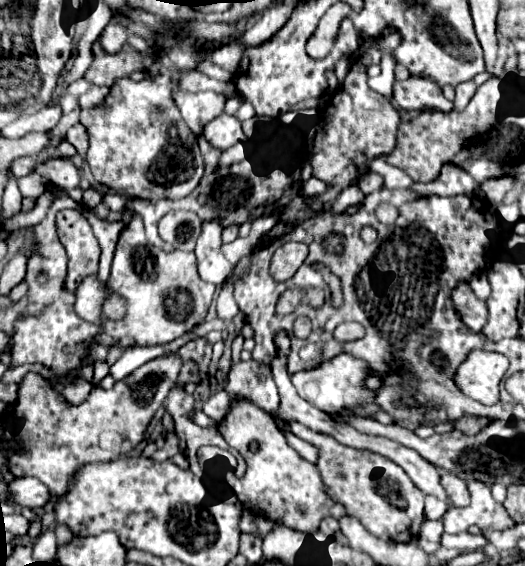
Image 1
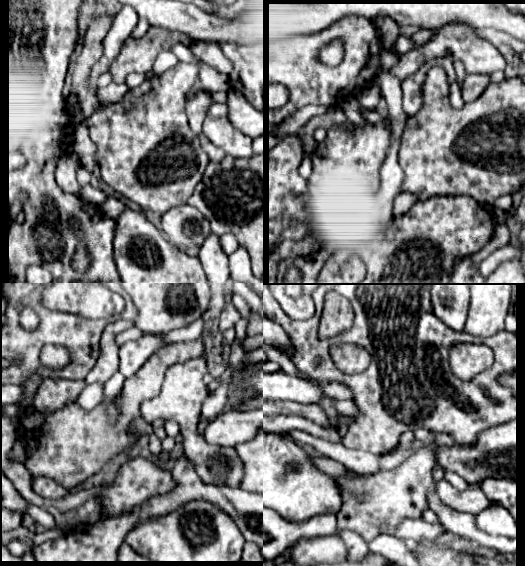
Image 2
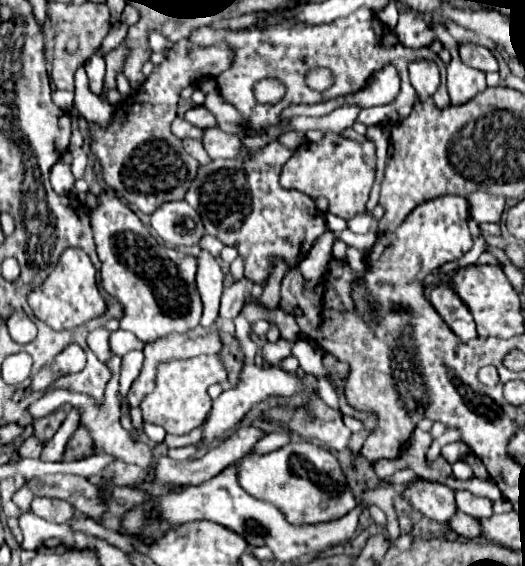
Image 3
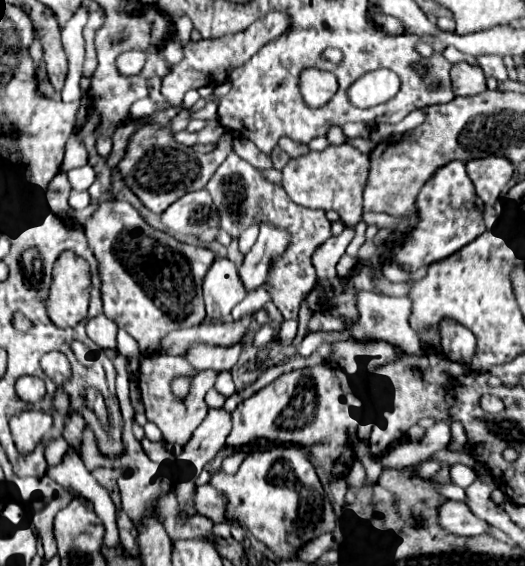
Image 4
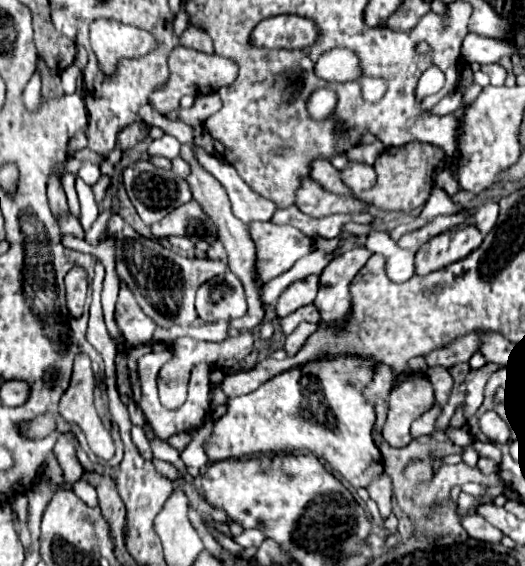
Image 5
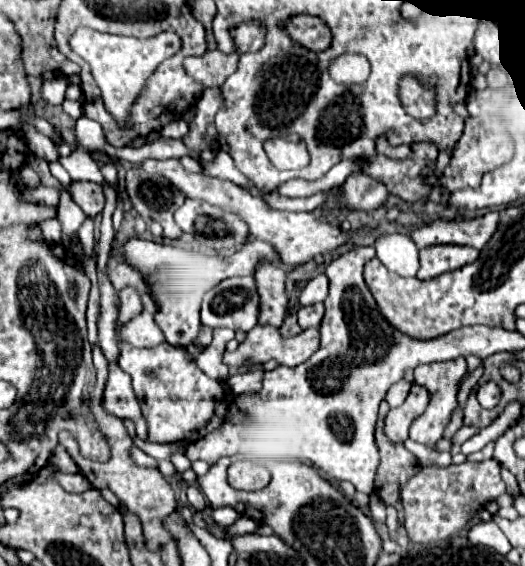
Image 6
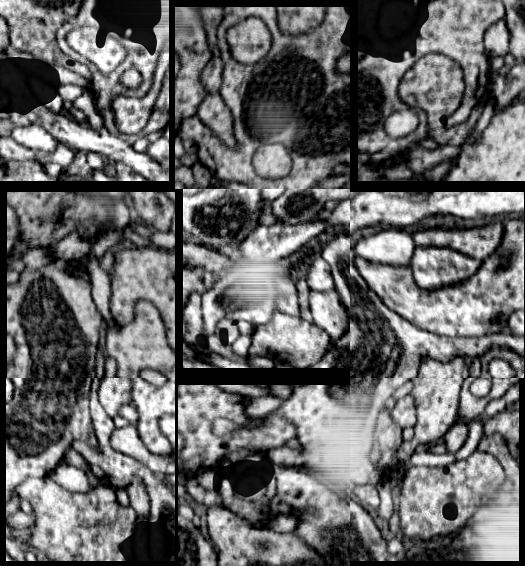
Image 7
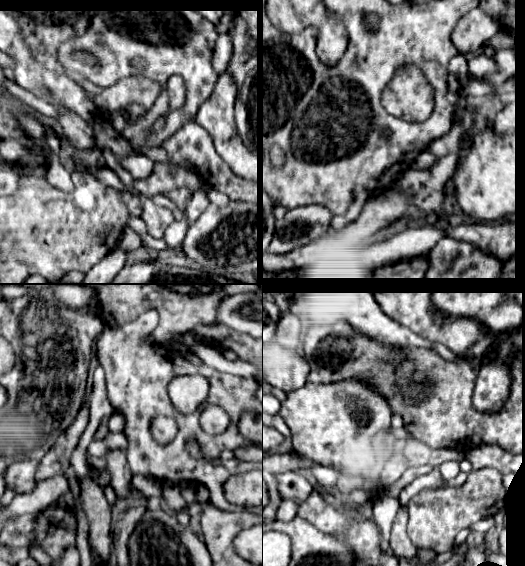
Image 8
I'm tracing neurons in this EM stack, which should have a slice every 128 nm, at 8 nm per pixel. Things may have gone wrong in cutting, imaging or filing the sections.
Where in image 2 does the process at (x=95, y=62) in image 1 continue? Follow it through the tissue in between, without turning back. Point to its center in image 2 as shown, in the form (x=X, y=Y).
(x=139, y=55)

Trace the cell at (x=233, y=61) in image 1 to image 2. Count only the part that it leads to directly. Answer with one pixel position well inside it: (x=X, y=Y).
(x=211, y=53)

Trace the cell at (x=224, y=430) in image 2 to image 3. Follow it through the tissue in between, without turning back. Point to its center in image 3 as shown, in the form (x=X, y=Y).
(x=193, y=473)

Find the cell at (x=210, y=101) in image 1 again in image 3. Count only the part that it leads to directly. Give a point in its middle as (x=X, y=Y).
(x=181, y=128)

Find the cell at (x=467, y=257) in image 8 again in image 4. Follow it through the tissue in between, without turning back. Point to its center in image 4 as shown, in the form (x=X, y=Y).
(x=448, y=221)

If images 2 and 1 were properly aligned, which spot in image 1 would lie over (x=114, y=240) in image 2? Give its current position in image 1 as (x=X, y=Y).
(x=113, y=244)

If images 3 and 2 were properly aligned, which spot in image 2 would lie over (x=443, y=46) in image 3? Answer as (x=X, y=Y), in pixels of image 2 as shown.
(x=449, y=48)

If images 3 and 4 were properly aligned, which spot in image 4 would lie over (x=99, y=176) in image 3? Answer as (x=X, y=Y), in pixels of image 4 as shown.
(x=101, y=183)

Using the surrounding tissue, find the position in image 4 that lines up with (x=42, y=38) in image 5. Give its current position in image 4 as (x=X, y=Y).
(x=39, y=50)

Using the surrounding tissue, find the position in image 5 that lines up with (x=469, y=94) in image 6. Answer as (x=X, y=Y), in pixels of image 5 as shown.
(x=470, y=92)

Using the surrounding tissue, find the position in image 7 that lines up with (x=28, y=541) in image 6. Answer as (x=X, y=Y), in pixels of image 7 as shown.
(x=47, y=541)

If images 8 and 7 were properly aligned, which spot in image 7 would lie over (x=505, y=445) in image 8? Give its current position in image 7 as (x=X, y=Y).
(x=504, y=431)

